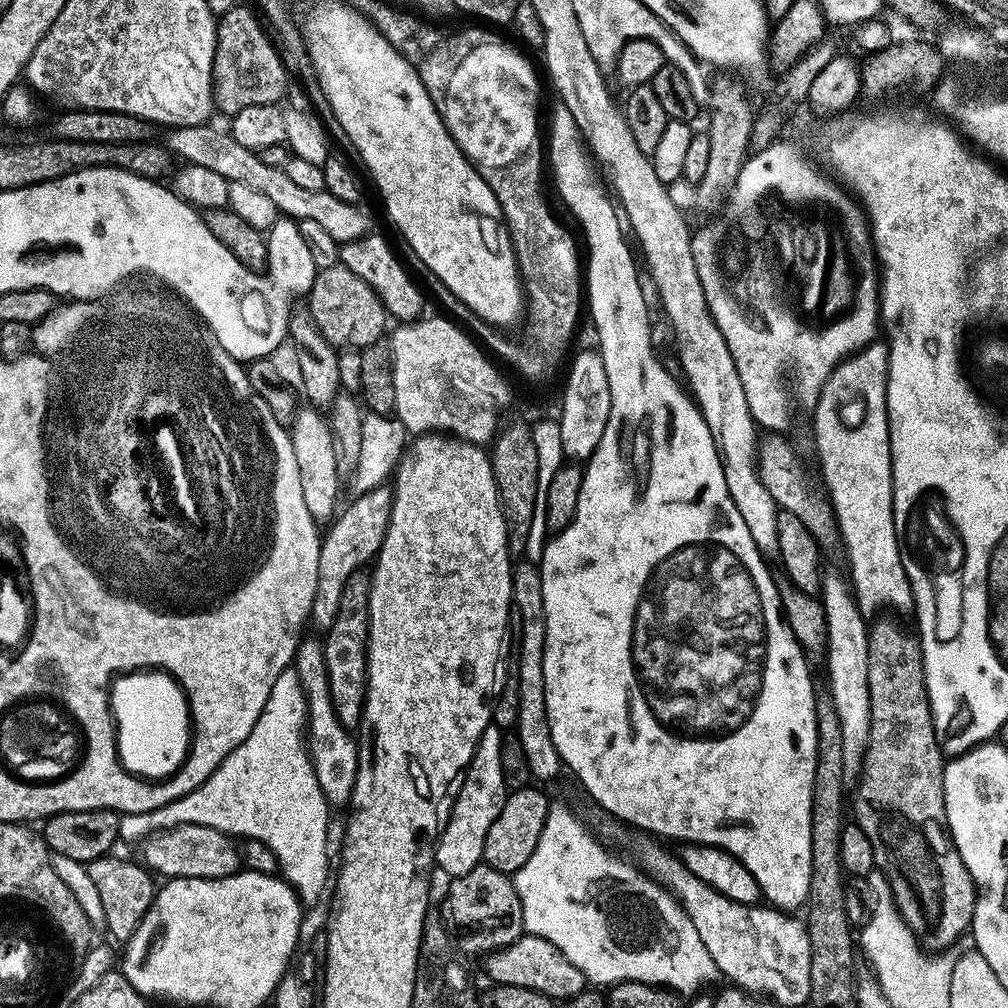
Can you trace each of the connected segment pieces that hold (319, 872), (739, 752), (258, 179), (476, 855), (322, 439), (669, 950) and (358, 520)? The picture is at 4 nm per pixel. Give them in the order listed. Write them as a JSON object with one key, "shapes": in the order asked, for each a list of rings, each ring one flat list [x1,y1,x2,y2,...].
{"shapes":[[[288,667,282,670,282,674,278,674,278,678,274,678,274,686,270,686,270,698,266,698,266,706,262,710,262,714,258,718,258,722,254,722,254,730,250,730,250,734,246,738,246,742,242,742,242,746,238,746,231,754,224,759,218,766,218,770,214,770,214,774,210,774,210,778,206,778,206,782,202,782,202,786,198,786,198,790,194,790,190,794,186,794,182,798,178,798,174,802,170,802,166,806,162,806,153,812,134,812,131,814,121,815,120,818,120,840,137,840,143,841,149,834,161,828,173,828,179,824,197,824,198,826,210,826,219,832,227,832,233,838,247,838,262,842,273,856,276,857,281,875,286,881,297,891,297,895,305,904,314,903,322,894,326,882,330,880,330,872,328,876,328,811,330,805,327,798,322,794,322,786,318,786,318,778,314,772,312,765,312,757,308,755,308,746,306,743,306,721,308,718,308,699,304,693,302,682,298,678,295,667]],[[560,106,560,107,557,107,557,108,558,108,558,110,557,110,557,112,556,112,556,113,554,113,554,114,553,114,553,116,552,116,552,137,550,137,550,138,549,138,549,140,548,140,548,138,547,138,547,140,546,140,546,160,547,160,547,163,548,163,548,160,549,160,549,162,550,162,550,163,552,163,552,172,553,172,553,174,554,174,554,175,556,175,556,188,557,188,557,190,558,190,558,191,560,191,560,196,561,196,561,198,562,198,562,199,564,199,564,204,565,204,565,206,566,206,566,207,568,207,568,208,569,208,569,210,570,210,570,211,572,211,572,212,573,212,573,214,574,214,574,215,576,215,576,220,577,220,577,222,578,222,578,223,580,223,580,224,581,224,581,226,582,226,582,227,584,227,584,240,585,240,585,242,586,242,586,243,588,243,588,260,587,260,587,256,586,256,586,308,587,308,587,311,588,311,588,308,589,308,589,310,590,310,590,311,592,311,592,324,593,324,593,326,594,326,594,327,596,327,596,336,597,336,597,338,598,338,598,339,600,339,600,345,598,345,598,351,599,351,599,354,600,354,600,357,601,357,601,358,602,358,602,362,603,362,603,363,604,363,604,365,605,365,605,366,606,366,606,374,607,374,607,375,608,375,608,381,609,381,609,382,610,382,610,394,611,394,611,395,612,395,612,397,611,397,611,398,610,398,610,418,609,418,609,419,608,419,608,421,607,421,607,422,606,422,606,430,605,430,605,431,604,431,604,433,603,433,603,434,602,434,602,438,601,438,601,439,600,439,600,441,599,441,599,442,598,442,598,446,597,446,597,447,596,447,596,449,595,449,595,450,594,450,594,454,593,454,593,455,592,455,592,456,591,456,591,457,590,457,590,459,589,459,589,460,587,460,587,461,586,461,586,467,585,467,585,468,584,468,584,469,583,469,583,473,584,473,584,481,583,481,583,482,582,482,582,490,581,490,581,491,580,491,580,493,579,493,579,494,578,494,578,506,577,506,577,507,576,507,576,510,575,510,575,512,573,512,573,513,572,513,572,520,571,520,571,521,570,521,570,523,568,523,568,524,567,524,567,525,566,525,566,526,565,526,565,528,563,528,563,529,562,529,562,530,561,530,561,531,560,531,560,532,558,532,558,533,555,533,555,535,553,535,553,536,552,536,552,537,551,537,551,539,549,539,549,540,548,540,548,541,547,541,547,543,545,543,545,546,544,546,544,556,543,556,543,558,541,558,541,560,539,560,539,561,538,561,538,567,539,567,539,570,540,570,540,577,541,577,541,578,542,578,542,602,543,602,543,603,544,603,544,609,545,609,545,610,546,610,546,642,545,642,545,643,544,643,544,689,545,689,545,690,546,690,546,714,547,714,547,715,548,715,548,725,549,725,549,726,550,726,550,738,554,738,554,746,555,746,555,747,556,747,556,749,557,749,557,750,558,750,558,754,559,754,559,755,560,755,560,759,561,759,561,761,562,761,562,764,563,764,563,767,564,767,564,768,565,768,565,769,567,769,567,771,568,771,568,768,569,768,569,770,570,770,570,771,572,771,572,772,576,772,576,776,577,776,577,778,578,778,578,779,580,779,580,784,581,784,581,786,582,786,582,787,584,787,584,788,585,788,585,790,586,790,586,791,588,791,588,792,589,792,589,794,590,794,590,795,592,795,592,796,593,796,593,798,594,798,594,799,596,799,596,800,597,800,597,802,598,802,598,803,600,803,600,804,601,804,601,806,602,806,602,807,604,807,604,808,605,808,605,810,606,810,606,811,608,811,608,812,609,812,609,814,610,814,610,815,612,815,612,816,609,816,609,817,612,817,612,818,615,818,615,819,616,819,616,820,617,820,617,821,620,821,620,822,623,822,623,823,624,823,624,824,625,824,625,825,628,825,628,826,631,826,631,827,632,827,632,828,633,828,633,829,636,829,636,830,639,830,639,831,640,831,640,832,641,832,641,833,644,833,644,834,651,834,651,835,652,835,652,836,653,836,653,837,656,837,656,838,663,838,663,839,664,839,664,840,665,840,665,841,668,841,668,840,684,840,684,841,683,841,683,843,684,843,684,844,685,844,685,845,689,845,689,844,708,844,708,845,710,845,710,846,711,846,711,847,712,847,712,848,721,848,721,850,723,850,723,852,728,852,728,853,729,853,729,854,731,854,731,855,732,855,732,856,733,856,733,857,734,857,734,858,738,858,738,862,742,862,742,866,746,866,746,870,750,870,750,874,754,874,754,878,755,878,755,879,756,879,756,881,757,881,757,882,758,882,758,886,759,886,759,887,760,887,760,894,761,894,761,897,763,897,763,899,764,899,764,900,765,900,765,901,767,901,767,903,768,903,768,904,769,904,769,905,771,905,771,907,773,907,773,908,775,908,775,909,777,909,777,910,779,910,779,911,781,911,781,912,783,912,783,913,785,913,785,914,792,914,792,913,795,913,795,912,796,912,796,911,797,911,797,910,796,910,796,909,795,909,795,908,800,908,800,909,803,909,803,908,804,908,804,907,805,907,805,905,807,905,807,902,808,902,808,891,809,891,809,890,810,890,810,874,811,874,811,873,812,873,812,859,811,859,811,858,810,858,810,830,811,830,811,829,812,829,812,787,813,787,813,786,814,786,814,766,815,766,815,765,816,765,816,751,817,751,817,750,818,750,818,734,817,734,817,733,816,733,816,697,817,697,817,695,818,695,818,689,816,689,816,688,815,688,815,686,814,686,814,685,812,685,812,676,811,676,811,674,810,674,810,673,808,673,808,660,809,660,809,657,808,657,808,656,807,656,807,655,806,655,806,652,805,652,805,650,804,650,804,649,803,649,803,648,801,648,801,647,800,647,800,644,799,644,799,642,798,642,798,641,797,641,797,640,796,640,796,638,795,638,795,634,794,634,794,633,792,633,792,632,791,632,791,626,789,626,789,624,788,624,788,623,787,623,787,621,786,621,786,620,785,620,785,615,784,615,784,610,783,610,783,608,782,608,782,607,781,607,781,593,782,593,782,592,781,592,781,589,780,589,780,588,779,588,779,587,778,587,778,588,777,588,777,589,776,589,776,580,775,580,775,578,774,578,774,577,772,577,772,572,771,572,771,570,770,570,770,569,768,569,768,564,767,564,767,562,766,562,766,561,764,561,764,560,767,560,767,559,766,559,766,556,765,556,765,553,763,553,763,552,761,552,761,551,760,551,760,549,759,549,759,548,758,548,758,546,757,546,757,545,756,545,756,544,755,544,755,542,754,542,754,538,752,538,752,537,751,537,751,534,750,534,750,530,748,530,748,529,747,529,747,526,746,526,746,522,744,522,744,521,743,521,743,518,742,518,742,516,741,516,741,514,739,514,739,509,738,509,738,508,737,508,737,507,736,507,736,505,735,505,735,504,734,504,734,499,733,499,733,498,731,498,731,496,730,496,730,492,729,492,729,490,727,490,727,488,726,488,726,478,725,478,725,477,724,477,724,476,723,476,723,462,722,462,722,456,721,456,721,454,720,454,720,452,719,452,719,451,718,451,718,446,717,446,717,444,716,444,716,443,715,443,715,442,714,442,714,438,712,438,712,437,711,437,711,432,710,432,710,428,709,428,709,427,708,427,708,426,707,426,707,422,705,422,705,420,704,420,704,418,703,418,703,414,702,414,702,413,701,413,701,412,700,412,700,409,698,409,698,408,697,408,697,401,696,401,696,400,694,400,694,399,693,399,693,397,692,397,692,396,691,396,691,395,689,395,689,393,688,393,688,392,687,392,687,391,685,391,685,389,684,389,684,388,683,388,683,390,682,390,682,389,680,389,680,386,679,386,679,384,678,384,678,383,677,383,677,382,676,382,676,380,675,380,675,378,674,378,674,377,672,377,672,376,671,376,671,374,670,374,670,373,668,373,668,372,667,372,667,370,666,370,666,369,664,369,664,364,663,364,663,362,662,362,662,361,660,361,660,360,659,360,659,358,658,358,658,357,656,357,656,352,655,352,655,350,654,350,654,349,652,349,652,324,651,324,651,322,650,322,650,321,648,321,648,300,647,300,647,298,646,298,646,297,644,297,644,288,643,288,643,286,642,286,642,285,640,285,640,276,639,276,639,274,638,274,638,273,636,273,636,262,635,262,635,260,634,260,634,259,633,259,633,258,632,258,632,252,631,252,631,250,630,250,630,249,628,249,628,244,627,244,627,242,626,242,626,241,624,241,624,232,623,232,623,230,622,230,622,229,620,229,620,220,621,220,621,224,622,224,622,216,621,216,621,213,620,213,620,212,619,212,619,211,618,211,618,208,617,208,617,205,616,205,616,204,615,204,615,203,614,203,614,200,613,200,613,197,612,197,612,196,611,196,611,195,609,195,609,193,608,193,608,196,609,196,609,197,608,197,608,196,607,196,607,194,606,194,606,193,604,193,604,188,603,188,603,186,602,186,602,185,600,185,600,184,598,184,598,183,597,183,597,182,596,182,596,178,595,178,595,176,594,176,594,172,593,172,593,170,592,170,592,169,591,169,591,168,590,168,590,167,589,167,589,166,588,166,588,162,587,162,587,160,586,160,586,158,587,158,587,159,588,159,588,156,587,156,587,153,586,153,586,150,585,150,585,147,584,147,584,144,583,144,583,141,582,141,582,137,581,137,581,135,580,135,580,130,579,130,579,128,577,128,577,126,576,126,576,120,575,120,575,119,574,119,574,117,573,117,573,116,572,116,572,115,571,115,571,114,570,114,570,110,569,110,569,109,568,109,568,108,566,108,566,107,563,107,563,106]],[[207,123,194,127,167,127,160,140,175,157,179,159,182,157,182,160,187,163,214,170,215,173,226,178,228,182,242,182,253,190,266,194,266,198,270,198,270,202,274,202,277,213,291,217,297,222,301,220,319,222,326,229,326,234,330,234,330,238,334,238,338,242,360,240,369,231,368,220,364,217,364,212,360,206,342,202,338,198,334,198,334,194,329,192,315,192,296,185,284,173,283,167,266,166,253,149,242,146,229,131,225,129,222,131,213,126]],[[489,726,482,734,472,763,460,780,460,793,456,795,452,810,448,813,437,839,434,864,448,878,466,874,482,863,486,834,494,823,494,818,498,818,498,810,502,810,504,805,506,787,504,788,504,760,500,757,500,736,501,729,495,726]],[[304,406,304,409,300,408,295,413,296,421,292,420,290,424,290,439,294,446,291,459,296,463,296,472,300,475,298,481,300,497,309,517,317,522,328,522,337,511,336,495,340,492,340,484,336,481,336,476,338,477,336,446,329,421,325,417,323,420,316,412,319,411,315,407]],[[556,803,549,807,542,838,538,838,534,854,530,854,526,866,522,866,512,876,512,884,520,899,525,933,554,942,554,946,558,946,558,950,562,950,562,954,566,954,566,958,570,958,570,962,574,962,584,977,596,986,637,980,685,994,694,991,707,980,717,979,714,958,710,958,698,930,694,930,694,922,690,922,684,905,667,888,625,860,611,856,578,824,570,809]],[[379,486,361,493,356,499,358,500,354,501,344,513,341,511,327,525,328,533,326,531,323,533,320,542,318,586,310,613,311,623,313,625,316,623,320,630,326,630,332,625,338,614,338,602,342,602,342,590,346,590,350,574,361,571,375,557,380,551,380,544,388,529,392,509,391,487]]]}

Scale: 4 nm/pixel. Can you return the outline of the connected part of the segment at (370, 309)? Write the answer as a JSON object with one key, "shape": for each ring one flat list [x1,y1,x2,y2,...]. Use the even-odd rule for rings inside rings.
{"shape":[[339,262,334,266,321,268,317,271,313,286,306,295,306,302,308,302,306,304,307,311,312,313,318,330,334,346,364,349,380,337,383,337,386,332,384,327,390,323,388,311,385,310,384,304,378,298,376,291,365,280,358,278,358,274,354,274,354,270,350,270,345,264]]}

